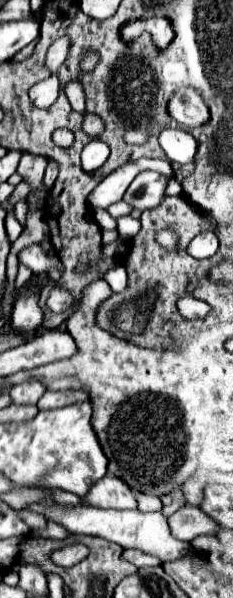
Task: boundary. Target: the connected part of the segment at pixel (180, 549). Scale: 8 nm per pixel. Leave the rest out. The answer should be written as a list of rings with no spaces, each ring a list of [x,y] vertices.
[[[84,506],[82,510],[68,510],[66,514],[46,514],[48,520],[62,524],[72,534],[90,534],[100,536],[110,542],[120,544],[122,548],[138,548],[142,552],[154,554],[162,558],[162,562],[170,562],[174,558],[182,558],[184,552],[190,552],[192,546],[186,542],[178,542],[166,524],[166,516],[162,512],[140,512],[140,510],[104,510],[94,506]]]

